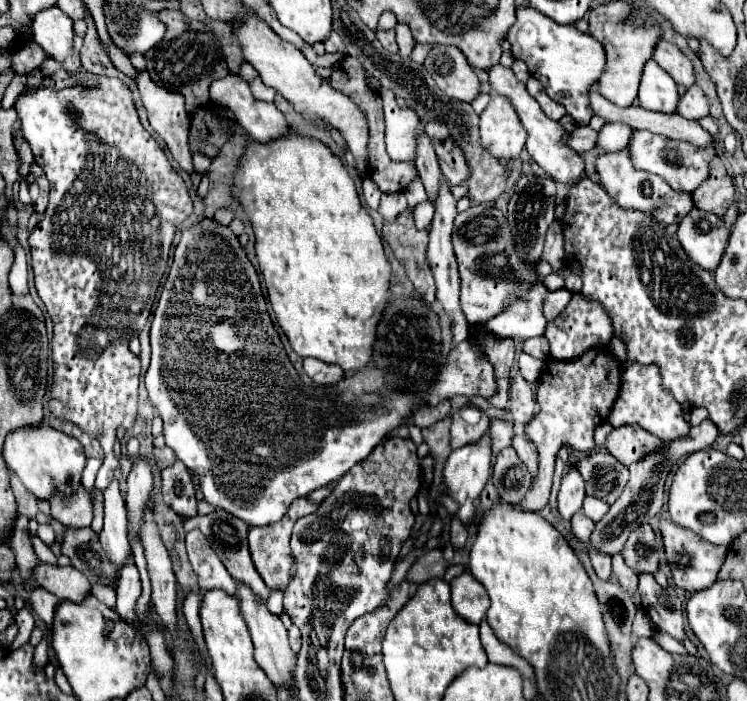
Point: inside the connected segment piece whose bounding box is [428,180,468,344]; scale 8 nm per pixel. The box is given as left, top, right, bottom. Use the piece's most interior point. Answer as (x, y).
(440, 253)

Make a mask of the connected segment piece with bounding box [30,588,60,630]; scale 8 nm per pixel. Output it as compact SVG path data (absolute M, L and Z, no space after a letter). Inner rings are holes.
M34 588L32 594L30 594L32 610L46 622L46 626L50 630L52 630L52 620L54 620L54 612L56 612L58 604L60 604L60 600L44 588Z

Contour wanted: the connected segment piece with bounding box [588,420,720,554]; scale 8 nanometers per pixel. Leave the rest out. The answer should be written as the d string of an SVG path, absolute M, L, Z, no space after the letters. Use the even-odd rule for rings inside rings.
M704 420L702 424L692 426L690 434L686 438L680 438L680 440L674 440L674 442L662 442L662 450L658 450L654 454L646 454L646 458L640 458L638 462L630 464L630 480L628 480L624 492L610 506L608 514L596 524L596 530L594 530L588 546L596 546L596 548L600 548L606 554L620 552L624 542L626 542L626 538L628 538L628 534L630 534L630 530L638 528L642 522L648 522L650 518L654 518L662 510L662 504L664 504L664 482L666 482L668 472L672 468L680 466L686 456L690 456L690 454L694 454L698 450L710 448L718 434L720 434L718 428L710 420Z

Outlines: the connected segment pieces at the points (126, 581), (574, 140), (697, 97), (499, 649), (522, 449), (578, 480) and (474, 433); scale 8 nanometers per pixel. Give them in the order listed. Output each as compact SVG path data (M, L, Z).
M130 554L130 558L126 560L126 566L122 566L120 570L120 578L118 578L118 602L116 602L116 612L134 628L140 628L138 618L134 614L134 604L140 596L140 574L136 570L134 564L134 556Z
M578 126L578 128L572 132L572 136L568 138L568 146L570 146L572 150L576 150L578 154L596 148L596 142L598 142L598 132L592 130L590 126Z
M692 86L686 90L686 94L680 98L678 114L688 120L700 120L704 116L710 116L708 98L700 86Z
M482 620L478 626L480 626L480 638L482 638L482 646L484 646L486 654L488 654L488 660L490 660L492 664L510 664L510 666L514 666L516 670L520 670L522 676L528 676L528 680L534 682L532 666L530 666L522 656L518 656L512 648L508 648L504 642L500 642L500 640L494 636L494 632L492 632L492 628L488 626L486 620Z
M516 432L516 434L512 436L512 446L514 446L514 450L518 452L520 460L524 460L524 464L528 466L528 470L530 470L532 474L536 474L536 470L538 470L538 466L536 466L538 454L536 454L536 450L534 450L534 442L530 442L524 432Z
M570 468L562 478L562 486L558 494L558 510L562 518L570 520L582 508L582 500L584 500L582 476L578 474L578 470Z
M454 412L452 414L452 426L450 426L450 448L458 450L458 448L466 446L468 442L476 442L488 430L490 430L490 422L488 422L486 414L482 414L476 424L468 424L466 420L462 420L460 412Z

